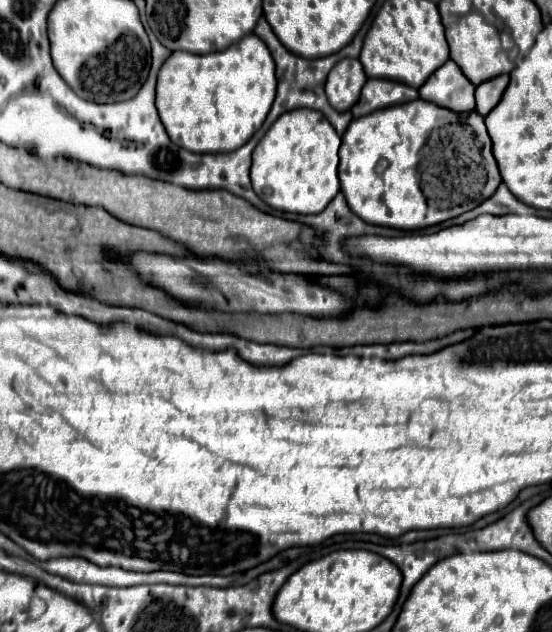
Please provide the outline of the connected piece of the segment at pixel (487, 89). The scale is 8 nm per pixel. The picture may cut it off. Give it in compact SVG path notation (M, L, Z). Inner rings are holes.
M500 75L496 79L480 83L476 87L476 111L480 115L488 115L492 107L500 101L506 87L508 87L508 75Z

